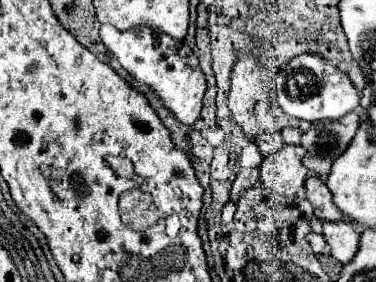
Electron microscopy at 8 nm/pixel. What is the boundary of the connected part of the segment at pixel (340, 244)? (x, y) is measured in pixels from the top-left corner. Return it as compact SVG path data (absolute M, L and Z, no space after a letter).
M351 221L323 223L323 237L331 255L341 263L349 263L359 249L359 231Z

